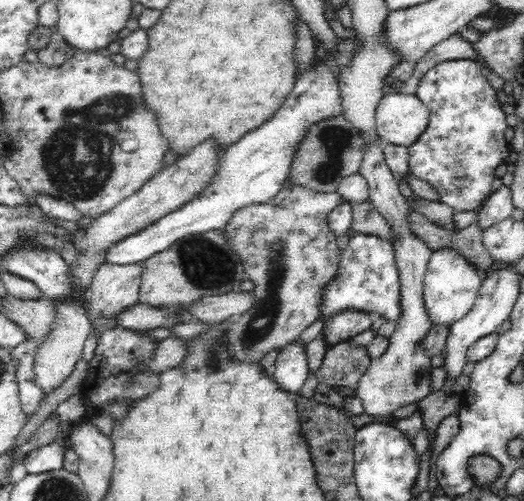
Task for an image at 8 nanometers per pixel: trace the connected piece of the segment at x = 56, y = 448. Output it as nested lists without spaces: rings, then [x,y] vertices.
[[[51,442],[39,449],[29,451],[23,457],[23,467],[28,474],[49,473],[63,470],[65,448],[60,444]]]

